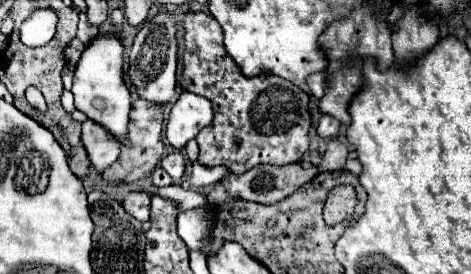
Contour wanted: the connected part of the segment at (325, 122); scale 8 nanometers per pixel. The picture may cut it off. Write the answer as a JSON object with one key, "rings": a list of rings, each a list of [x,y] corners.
{"rings":[[[320,116],[320,122],[318,122],[318,136],[322,138],[336,138],[338,136],[338,130],[340,130],[340,122],[336,122],[336,118],[326,118],[326,116]]]}

